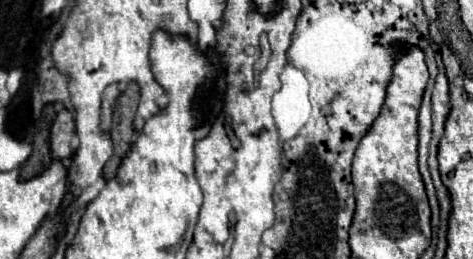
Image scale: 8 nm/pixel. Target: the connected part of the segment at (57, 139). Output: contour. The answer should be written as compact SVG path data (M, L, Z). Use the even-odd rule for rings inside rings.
M61 110L51 126L51 152L55 158L69 158L73 154L75 122L69 110Z

